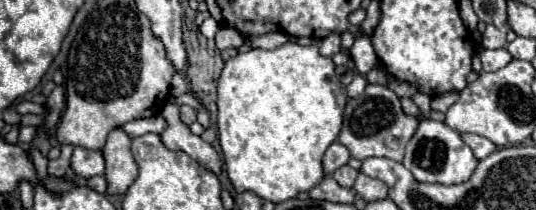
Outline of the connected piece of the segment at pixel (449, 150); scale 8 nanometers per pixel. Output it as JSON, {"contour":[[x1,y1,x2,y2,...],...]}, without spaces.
{"contour":[[421,120,417,132,409,140,405,148,405,160,403,166,411,170,411,174,419,182,439,182,439,184,459,184,469,180,473,174,473,168,477,166,477,158,473,156,471,148,461,140,461,136,451,130,443,122,435,120]]}

